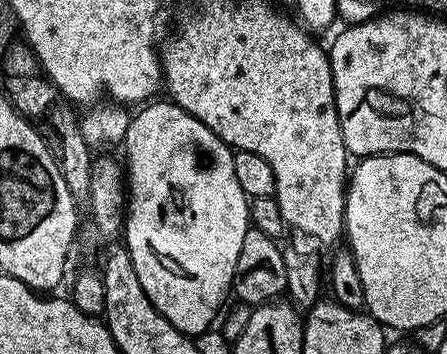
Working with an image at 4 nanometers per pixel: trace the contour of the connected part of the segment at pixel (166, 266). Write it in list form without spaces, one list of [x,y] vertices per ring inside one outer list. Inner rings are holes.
[[[152,101],[141,106],[137,115],[133,114],[128,121],[126,137],[122,144],[124,155],[128,158],[126,162],[126,218],[122,232],[123,242],[132,258],[134,272],[142,283],[146,297],[150,299],[156,307],[158,313],[162,315],[170,325],[176,326],[180,331],[189,337],[198,337],[216,319],[216,314],[220,311],[220,306],[224,303],[224,298],[232,291],[232,282],[236,276],[236,266],[238,265],[238,253],[242,253],[242,237],[246,237],[250,226],[248,220],[248,206],[250,200],[244,194],[242,185],[238,185],[238,177],[234,177],[234,151],[227,143],[219,139],[213,131],[202,121],[198,121],[190,114],[177,107],[171,101]]]

